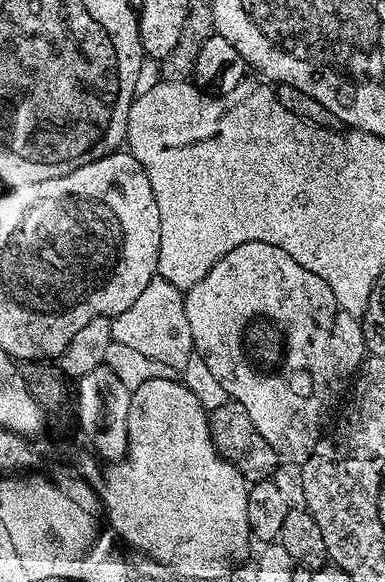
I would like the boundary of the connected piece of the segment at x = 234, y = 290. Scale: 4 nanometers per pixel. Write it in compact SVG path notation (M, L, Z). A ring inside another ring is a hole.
M245 242L240 248L232 248L200 284L185 291L184 297L194 350L226 393L223 395L244 404L244 412L256 424L256 432L276 448L279 459L305 462L324 433L322 425L326 417L335 413L367 357L366 338L359 319L339 310L332 288L316 272L308 272L308 268L296 264L288 252L259 242Z

